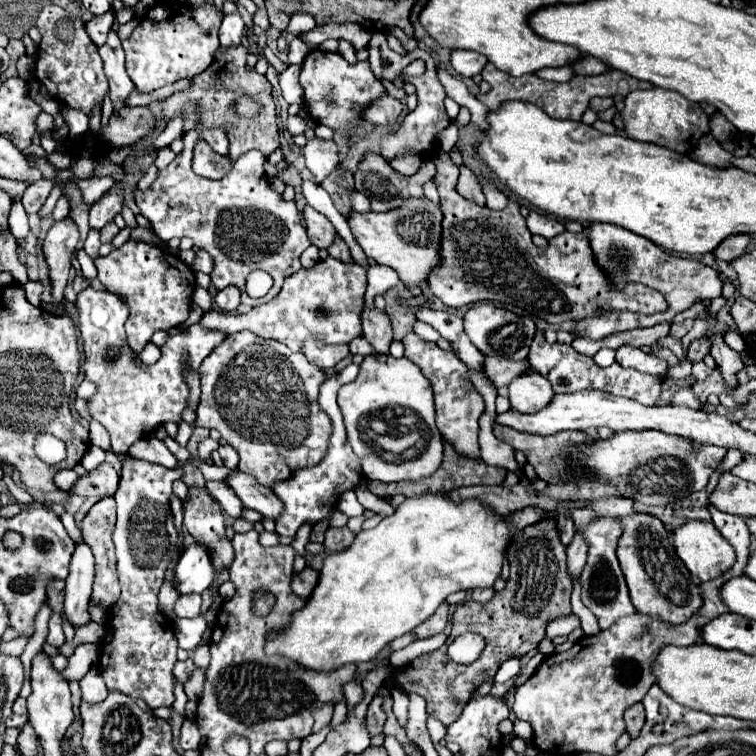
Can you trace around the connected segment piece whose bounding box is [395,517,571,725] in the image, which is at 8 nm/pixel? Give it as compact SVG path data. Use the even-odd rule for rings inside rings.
M545 517L525 527L509 545L507 559L511 575L503 591L495 593L489 603L477 603L473 599L463 601L453 613L453 631L447 639L451 643L465 631L481 633L487 639L487 647L479 661L471 665L459 665L447 657L447 643L427 655L417 657L407 669L395 671L395 685L405 693L417 693L427 699L427 713L437 717L443 725L451 725L471 699L471 693L485 681L491 679L499 665L509 657L521 657L537 647L545 635L545 627L551 619L569 615L571 605L571 575L567 569L567 547L559 539L557 519Z

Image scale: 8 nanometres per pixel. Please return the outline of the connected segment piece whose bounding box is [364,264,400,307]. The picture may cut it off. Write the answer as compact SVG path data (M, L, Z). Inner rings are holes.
M370 265L367 269L367 289L364 303L367 307L373 307L374 298L399 283L399 277L395 270L385 265Z

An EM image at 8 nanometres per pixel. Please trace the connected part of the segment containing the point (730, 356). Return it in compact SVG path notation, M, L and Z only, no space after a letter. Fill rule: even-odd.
M709 333L707 337L709 337L709 341L711 341L711 355L713 355L715 363L717 363L717 369L723 373L725 383L731 385L731 387L737 385L735 373L737 373L739 369L743 369L743 365L745 365L743 359L741 359L741 355L739 355L737 351L733 351L733 349L725 343L725 339L723 339L721 333Z

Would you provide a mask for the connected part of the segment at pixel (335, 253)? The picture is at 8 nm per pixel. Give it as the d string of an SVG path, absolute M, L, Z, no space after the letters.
M337 237L337 241L327 249L327 253L331 255L331 257L337 257L339 261L345 261L345 263L353 263L353 259L351 259L351 253L349 253L349 247L343 243L343 239L341 237Z

